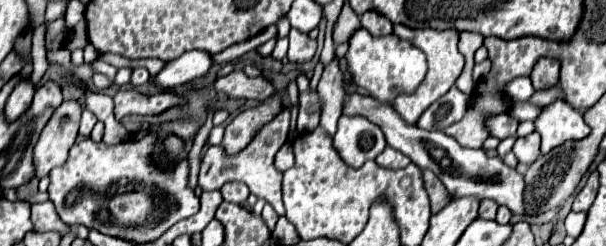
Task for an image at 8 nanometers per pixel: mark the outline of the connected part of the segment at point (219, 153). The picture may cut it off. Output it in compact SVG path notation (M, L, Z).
M282 109L272 121L264 123L256 135L252 137L252 141L238 153L228 155L226 149L222 145L210 145L204 151L204 159L202 159L202 167L200 167L200 177L198 177L198 185L204 191L212 191L212 189L220 189L224 183L228 181L242 181L248 185L250 193L266 199L274 211L278 215L284 215L284 205L282 205L282 195L280 195L280 183L282 183L282 173L276 171L274 167L274 155L276 151L284 145L286 137L288 137L288 129L290 129L290 109Z

